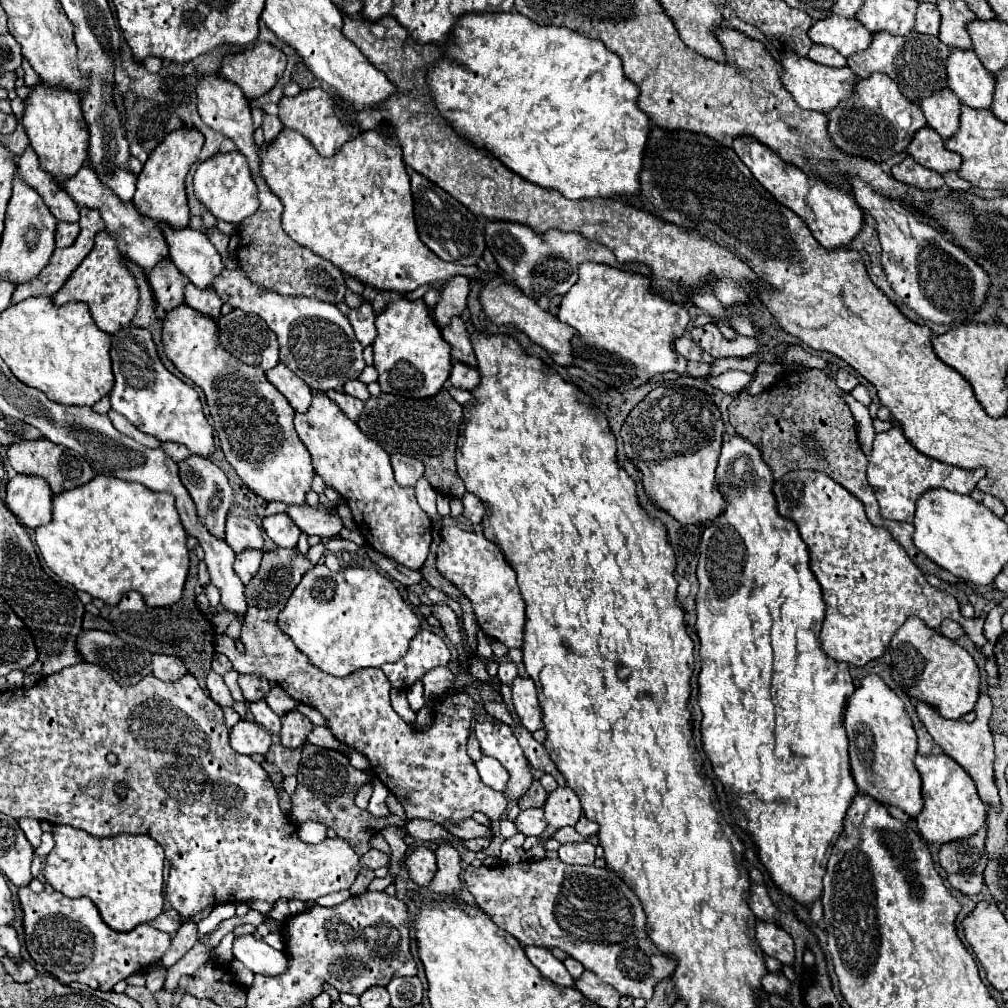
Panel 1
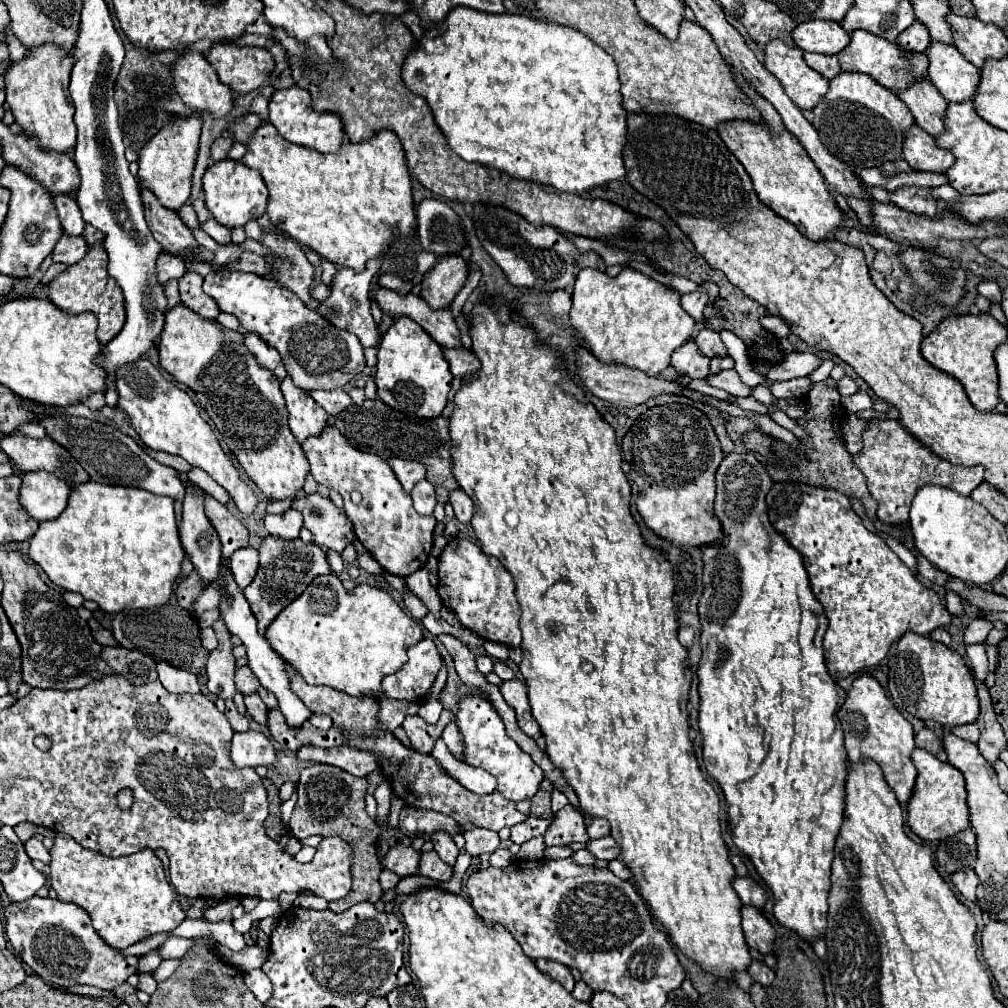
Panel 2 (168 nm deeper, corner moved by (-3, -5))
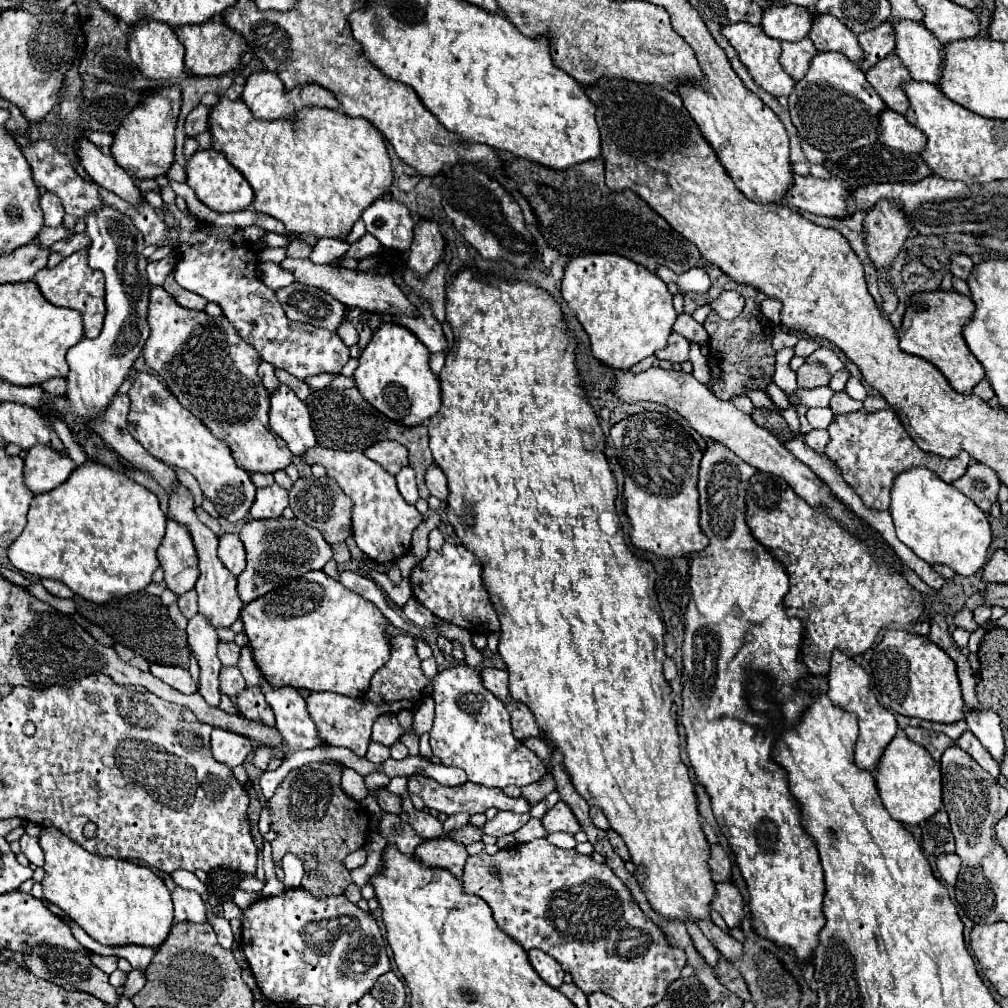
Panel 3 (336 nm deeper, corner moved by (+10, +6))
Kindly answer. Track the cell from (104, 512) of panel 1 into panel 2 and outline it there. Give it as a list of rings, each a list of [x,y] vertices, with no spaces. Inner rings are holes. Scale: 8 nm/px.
[[[85,482],[85,484],[77,486],[71,492],[67,508],[55,520],[47,520],[47,522],[39,524],[39,530],[31,538],[29,556],[45,570],[45,574],[49,576],[49,580],[53,584],[57,584],[57,586],[61,586],[65,590],[71,590],[71,592],[79,592],[85,600],[97,602],[99,608],[105,610],[105,612],[121,612],[125,608],[157,608],[157,606],[163,606],[171,598],[175,580],[181,574],[181,562],[185,558],[185,550],[181,548],[181,540],[179,540],[179,532],[177,532],[177,522],[175,522],[175,514],[173,514],[173,500],[169,496],[157,496],[157,494],[145,492],[141,488],[127,488],[127,486],[111,486],[111,484],[99,484],[99,482]]]

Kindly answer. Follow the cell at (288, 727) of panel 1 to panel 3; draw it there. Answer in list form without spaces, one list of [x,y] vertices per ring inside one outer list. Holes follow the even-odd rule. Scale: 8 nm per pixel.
[[[254,685],[254,687],[246,687],[244,693],[240,693],[236,697],[236,705],[240,709],[242,705],[242,715],[246,719],[252,719],[252,721],[260,721],[268,727],[274,727],[274,713],[270,709],[270,705],[266,703],[264,695],[262,695],[262,689],[260,685]]]

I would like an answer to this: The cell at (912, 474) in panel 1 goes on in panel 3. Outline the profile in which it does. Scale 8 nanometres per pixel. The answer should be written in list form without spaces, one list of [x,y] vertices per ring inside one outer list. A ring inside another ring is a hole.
[[[860,409],[856,413],[834,415],[828,427],[828,435],[830,435],[830,443],[826,445],[824,453],[836,461],[836,465],[842,471],[842,477],[860,495],[864,505],[876,511],[884,511],[890,507],[890,489],[898,473],[912,467],[928,467],[942,481],[952,483],[966,473],[970,463],[970,455],[964,451],[952,459],[922,451],[904,431],[898,415],[892,409],[874,411],[874,413]]]

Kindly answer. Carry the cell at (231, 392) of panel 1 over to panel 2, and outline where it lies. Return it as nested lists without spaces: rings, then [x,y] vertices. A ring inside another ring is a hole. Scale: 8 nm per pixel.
[[[179,304],[165,312],[165,328],[159,340],[161,366],[181,384],[191,388],[201,406],[219,428],[225,444],[239,460],[245,474],[257,484],[267,500],[295,498],[309,474],[307,456],[293,440],[287,426],[287,408],[279,380],[257,364],[241,344],[241,332],[227,330],[215,320],[197,316]]]

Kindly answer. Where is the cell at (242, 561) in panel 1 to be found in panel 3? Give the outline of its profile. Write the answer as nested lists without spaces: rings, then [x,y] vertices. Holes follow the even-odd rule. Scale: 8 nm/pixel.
[[[222,535],[220,537],[220,547],[218,547],[218,557],[224,563],[224,567],[232,575],[240,575],[246,567],[246,557],[244,557],[244,545],[238,535]]]

